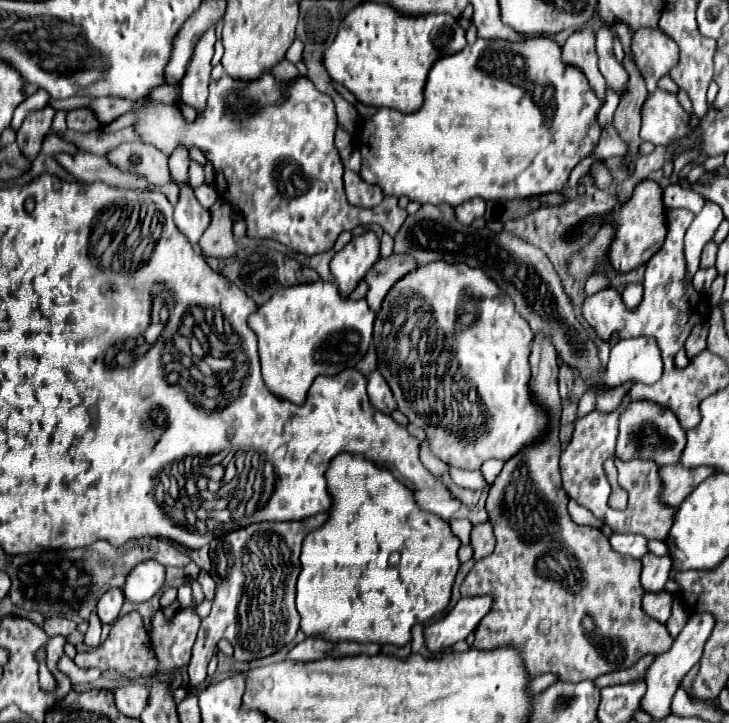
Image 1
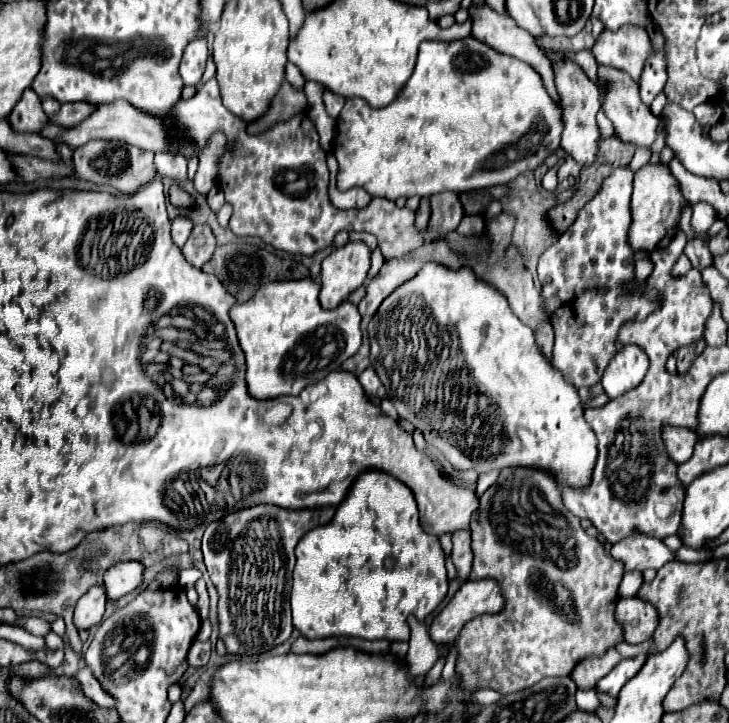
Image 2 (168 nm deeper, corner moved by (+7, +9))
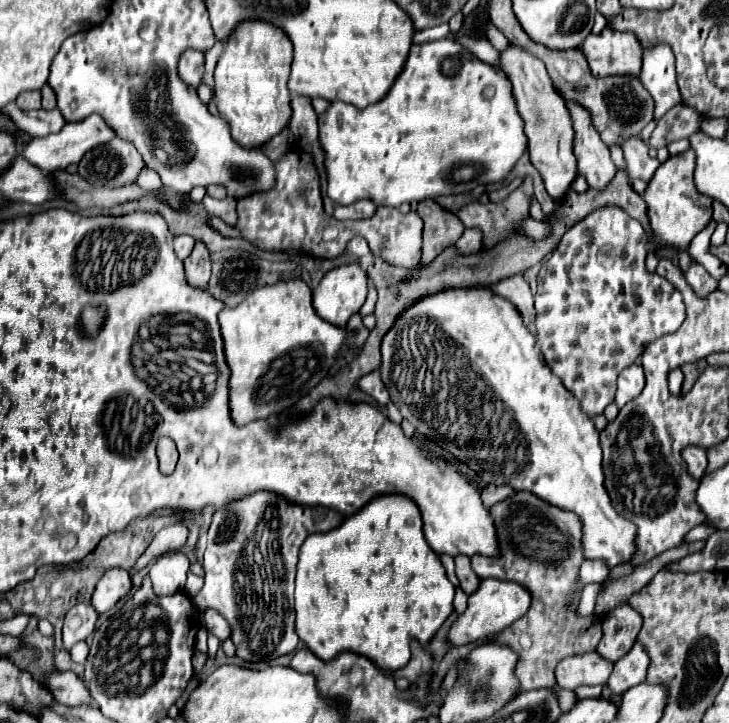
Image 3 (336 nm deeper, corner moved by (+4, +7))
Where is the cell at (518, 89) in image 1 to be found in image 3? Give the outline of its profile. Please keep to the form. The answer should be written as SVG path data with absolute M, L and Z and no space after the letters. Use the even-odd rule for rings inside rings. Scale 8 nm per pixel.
M435 40L435 42L425 42L425 44L411 46L407 62L405 62L401 74L397 76L397 80L391 86L391 90L387 92L387 96L383 100L379 100L377 104L371 104L365 110L357 110L353 106L345 106L345 102L333 100L329 104L329 108L323 114L319 114L319 142L321 142L321 148L325 152L327 196L333 202L337 202L341 206L349 206L349 204L353 204L357 200L373 200L377 206L393 206L393 208L399 208L403 202L421 202L425 198L435 198L435 196L463 194L463 192L473 190L479 184L499 182L511 172L511 168L523 156L523 152L527 148L523 122L521 122L521 116L517 114L517 104L513 102L511 82L507 80L507 76L503 72L497 72L497 70L493 72L491 66L485 66L485 62L481 62L477 56L473 56L467 48L463 48L459 42L451 42L451 40ZM463 166L473 166L475 176L469 178L469 180L457 180L455 172L459 168L463 168Z

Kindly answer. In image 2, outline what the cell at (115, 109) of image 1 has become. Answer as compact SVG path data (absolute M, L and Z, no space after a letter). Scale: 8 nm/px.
M66 102L62 104L58 118L50 118L54 124L62 124L62 126L76 126L82 120L86 120L98 106L96 104L86 104L86 102Z

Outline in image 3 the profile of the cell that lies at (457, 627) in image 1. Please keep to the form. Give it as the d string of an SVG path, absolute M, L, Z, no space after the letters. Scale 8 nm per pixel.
M497 578L481 580L479 590L475 594L471 594L471 598L469 598L469 606L467 606L465 614L461 614L459 620L451 626L449 640L453 646L479 644L485 638L493 638L501 630L509 628L515 620L525 616L529 606L531 606L531 594L525 586L521 586L517 582L509 582L509 580L497 580Z

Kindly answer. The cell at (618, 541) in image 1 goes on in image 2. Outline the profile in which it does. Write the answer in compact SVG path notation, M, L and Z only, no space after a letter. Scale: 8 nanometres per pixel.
M634 530L630 536L612 544L610 554L614 554L616 560L622 560L626 570L658 570L674 558L672 550L668 550L658 538L650 538L640 530Z

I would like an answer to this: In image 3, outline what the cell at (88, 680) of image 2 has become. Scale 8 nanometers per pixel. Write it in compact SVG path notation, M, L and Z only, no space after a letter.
M51 672L45 676L43 686L51 692L55 702L67 706L79 706L81 702L91 704L87 686L73 672Z

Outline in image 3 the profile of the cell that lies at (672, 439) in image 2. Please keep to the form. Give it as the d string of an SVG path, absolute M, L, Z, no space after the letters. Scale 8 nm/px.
M689 446L683 450L683 458L689 466L689 474L695 478L695 480L701 480L703 474L705 474L705 468L707 468L707 452L703 448L695 448L695 446Z

